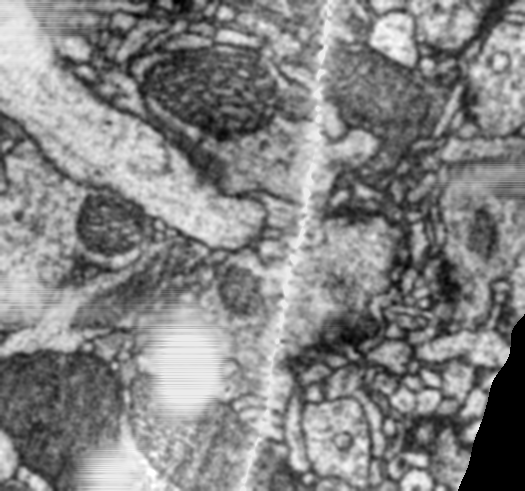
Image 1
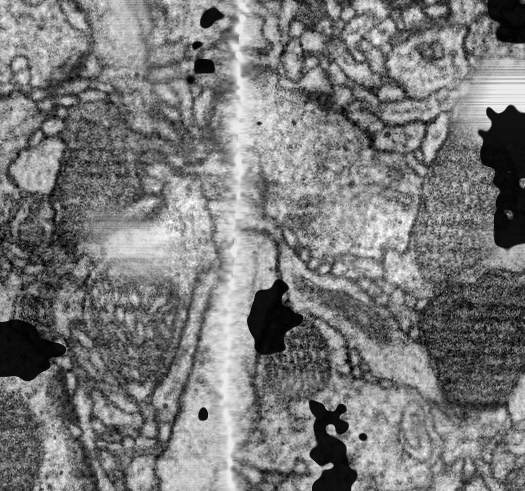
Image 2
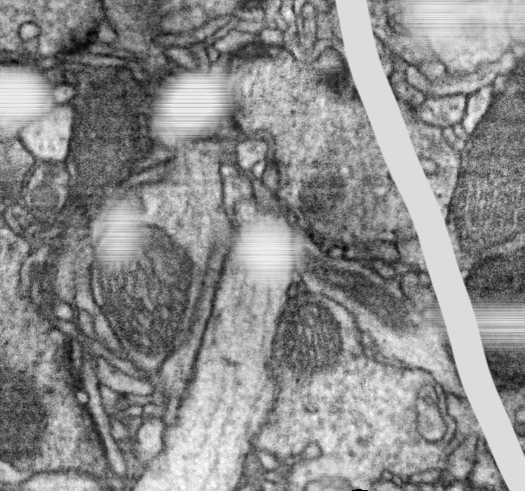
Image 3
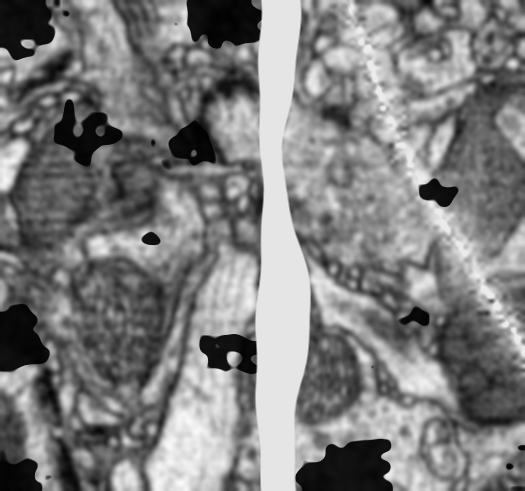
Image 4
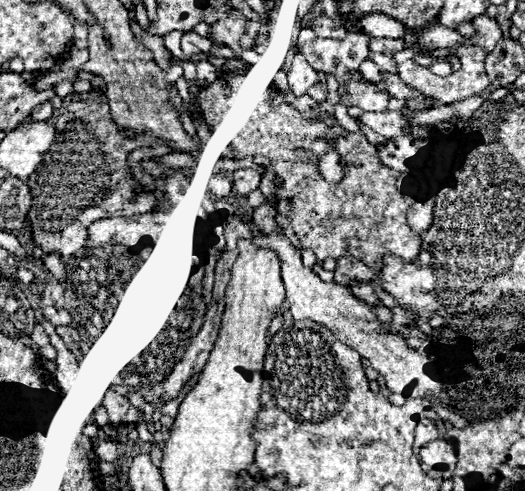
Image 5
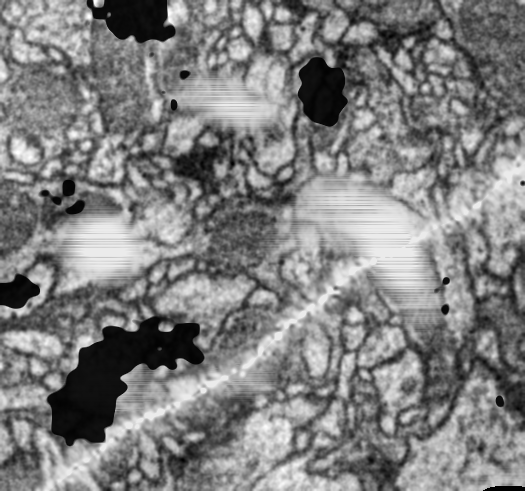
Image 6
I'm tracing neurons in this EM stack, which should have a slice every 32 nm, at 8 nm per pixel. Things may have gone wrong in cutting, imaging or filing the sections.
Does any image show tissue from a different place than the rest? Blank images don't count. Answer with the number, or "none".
6

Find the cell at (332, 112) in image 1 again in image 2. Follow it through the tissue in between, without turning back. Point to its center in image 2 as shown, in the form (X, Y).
(150, 185)

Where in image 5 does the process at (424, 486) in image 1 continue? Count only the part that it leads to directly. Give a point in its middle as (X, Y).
(466, 3)

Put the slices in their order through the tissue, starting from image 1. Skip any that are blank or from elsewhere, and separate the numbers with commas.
1, 3, 2, 4, 5

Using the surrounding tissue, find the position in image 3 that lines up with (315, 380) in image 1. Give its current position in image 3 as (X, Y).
(425, 78)

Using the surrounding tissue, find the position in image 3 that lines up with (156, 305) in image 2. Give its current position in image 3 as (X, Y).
(170, 271)

